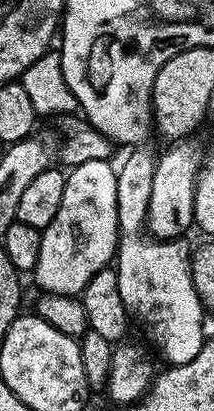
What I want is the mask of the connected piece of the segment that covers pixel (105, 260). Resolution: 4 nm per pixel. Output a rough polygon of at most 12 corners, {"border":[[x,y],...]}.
{"border":[[70,167],[33,271],[82,295],[119,248],[117,170]]}

